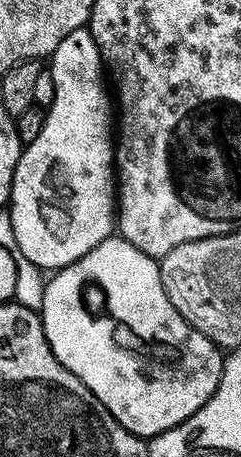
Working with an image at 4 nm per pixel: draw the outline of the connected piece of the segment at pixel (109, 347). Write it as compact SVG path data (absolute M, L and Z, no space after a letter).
M112 234L107 239L102 240L96 248L89 250L89 254L85 254L77 262L66 264L64 268L58 269L52 276L55 277L48 282L47 289L43 292L43 308L41 307L43 329L47 335L49 346L61 362L61 366L65 366L65 370L77 374L77 378L81 378L81 382L85 382L87 389L107 407L109 414L113 414L113 418L117 418L117 422L121 422L121 426L125 426L125 430L144 438L160 436L165 430L169 430L173 426L185 422L193 414L197 414L197 410L201 410L201 406L205 406L205 402L209 402L209 398L215 393L221 382L224 353L218 345L214 344L205 334L194 329L174 309L173 303L165 292L165 286L162 285L156 257L146 256L144 252L137 250L137 246L133 246L128 240Z

